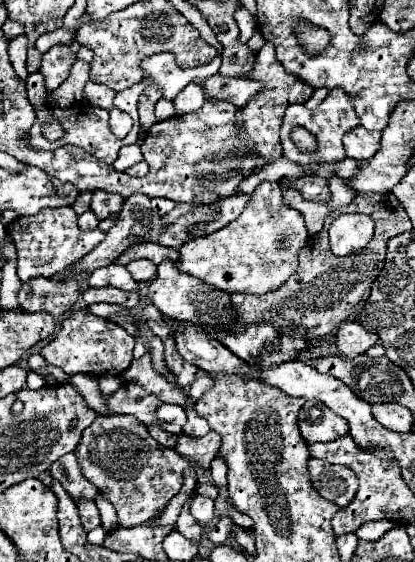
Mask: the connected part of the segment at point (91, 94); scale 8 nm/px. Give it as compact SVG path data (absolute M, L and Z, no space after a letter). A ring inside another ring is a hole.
M87 82L85 90L83 90L82 102L87 106L111 110L113 108L113 98L115 98L115 90L111 90L109 86L97 84L97 82Z

